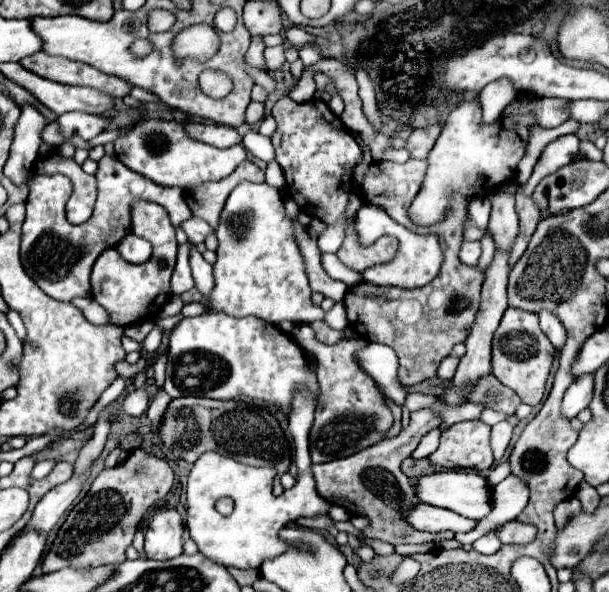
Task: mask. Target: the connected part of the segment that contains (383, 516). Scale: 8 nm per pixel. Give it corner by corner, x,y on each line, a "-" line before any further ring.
424,408
412,414
410,426
402,430
396,438
392,440
382,440
380,444
368,446
360,452
354,452
352,456
338,458
326,464
314,464
314,478
316,478
316,490
322,498
326,498
330,504
344,506
352,516
356,512
360,516
366,516
370,524
360,532
362,538
374,538
388,542
392,546
396,544
426,544
426,542
440,542
444,539
454,538
454,533
450,531
433,534
430,532
420,532
414,526
406,522
406,512
416,508
420,504
420,498
416,496
414,490
414,480
410,480
402,470
400,464
404,458
408,458
414,448
418,446
418,440
440,426
440,418

